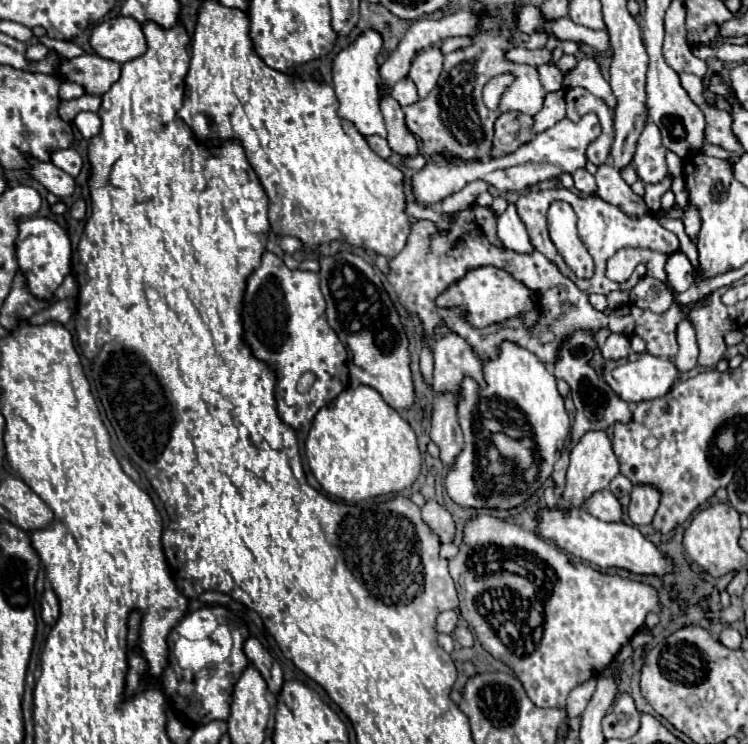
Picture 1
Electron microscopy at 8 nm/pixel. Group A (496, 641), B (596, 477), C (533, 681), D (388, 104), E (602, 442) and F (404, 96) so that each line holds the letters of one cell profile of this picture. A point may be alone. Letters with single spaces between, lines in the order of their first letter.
A C
B E
D
F

